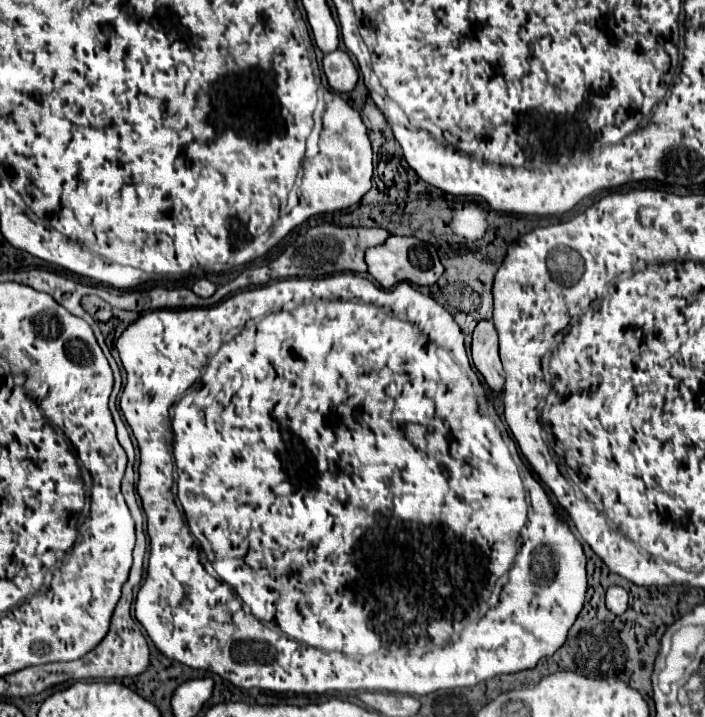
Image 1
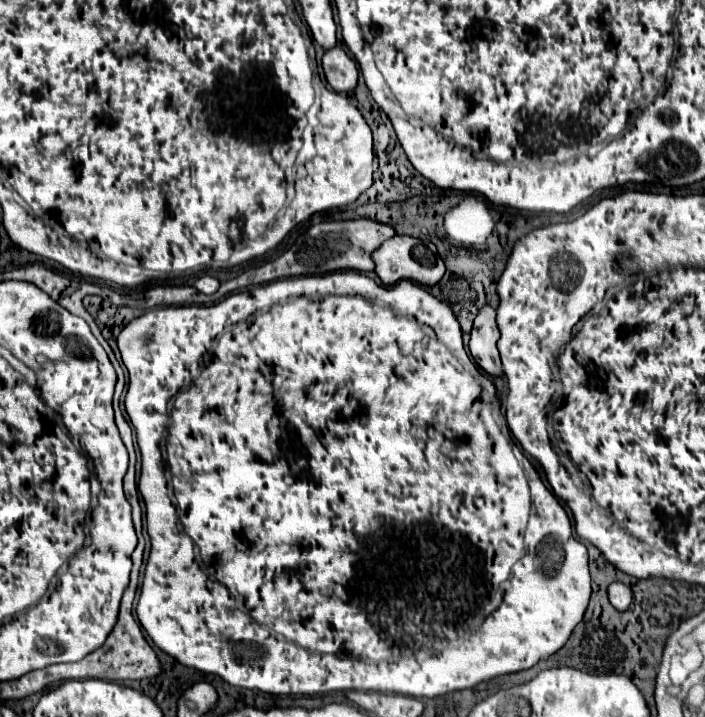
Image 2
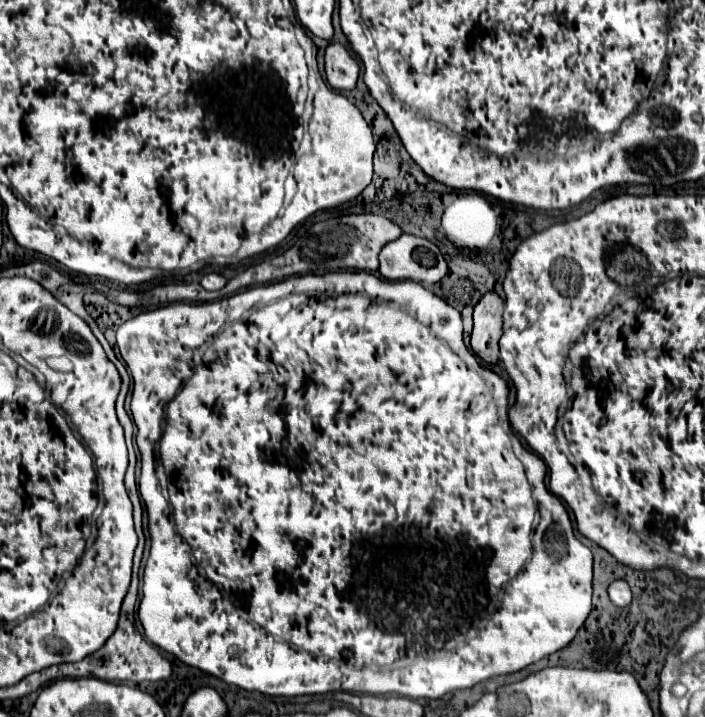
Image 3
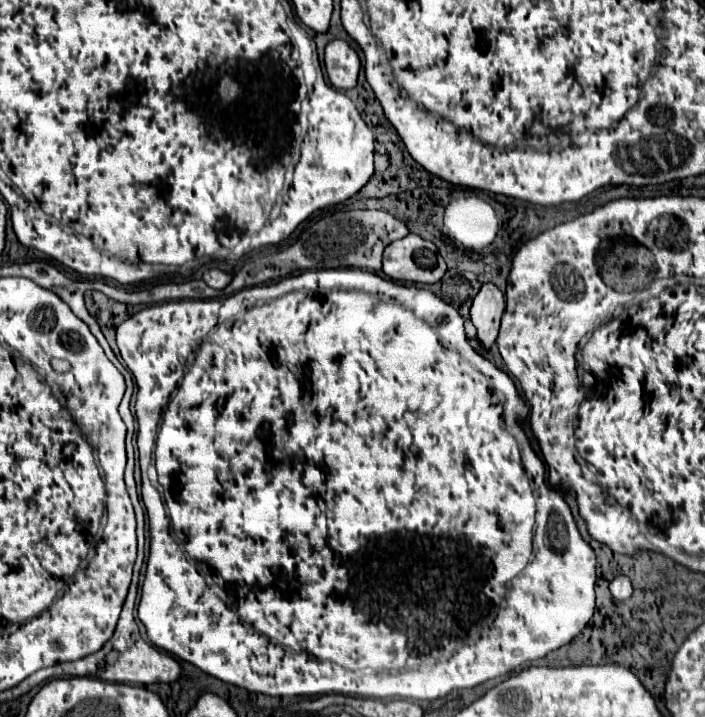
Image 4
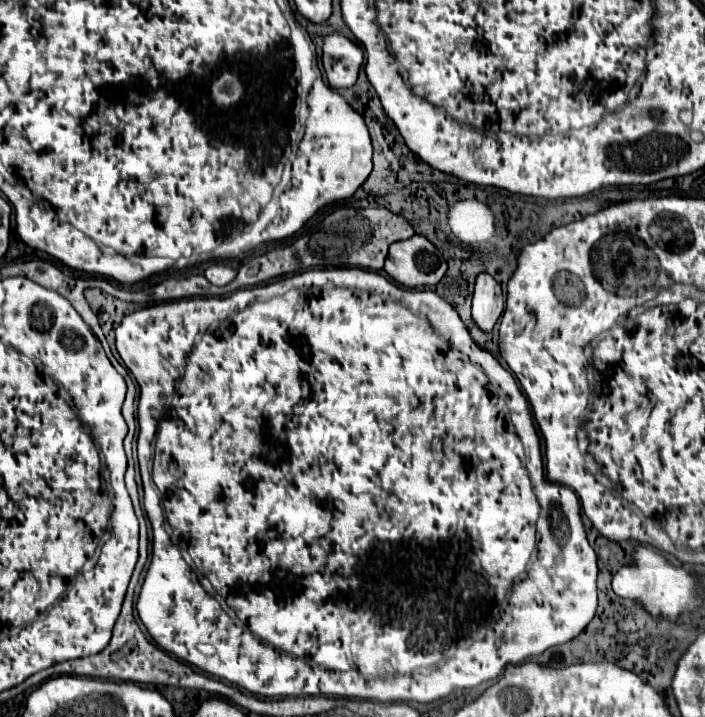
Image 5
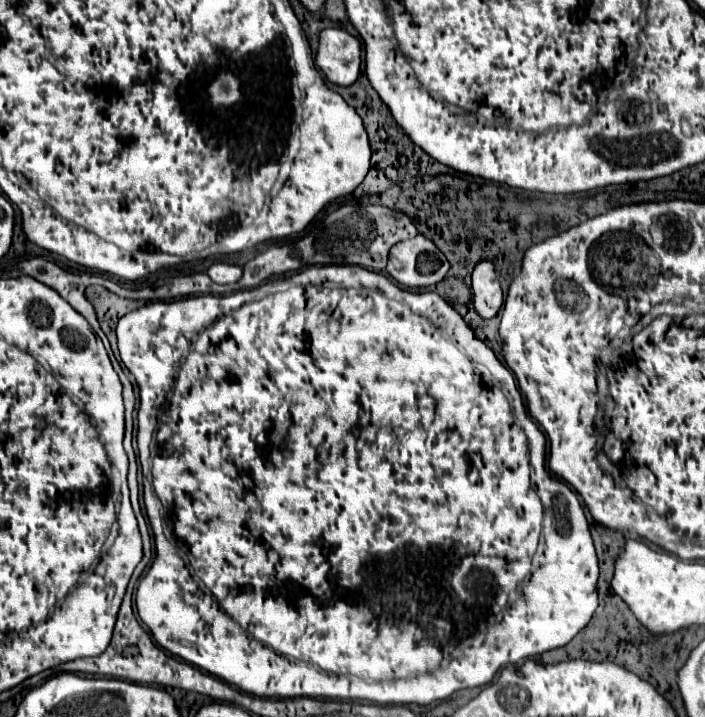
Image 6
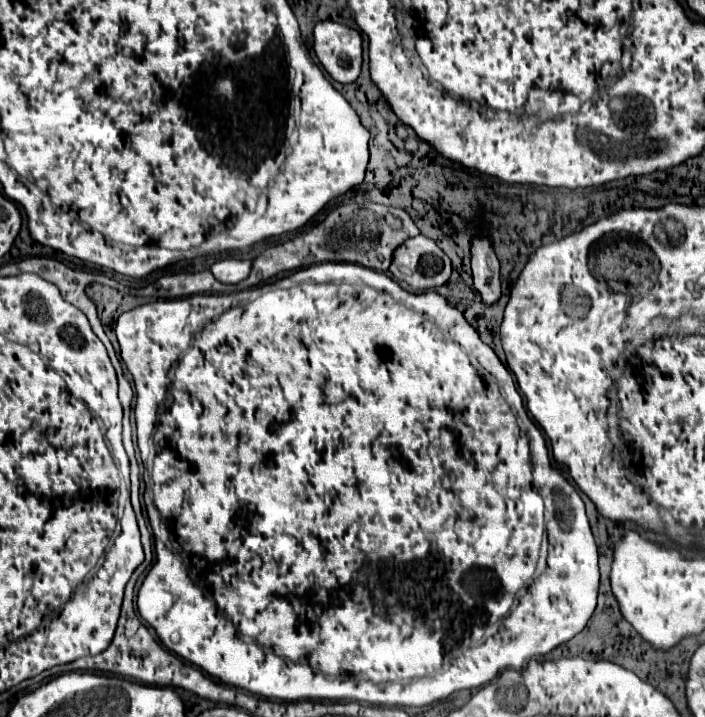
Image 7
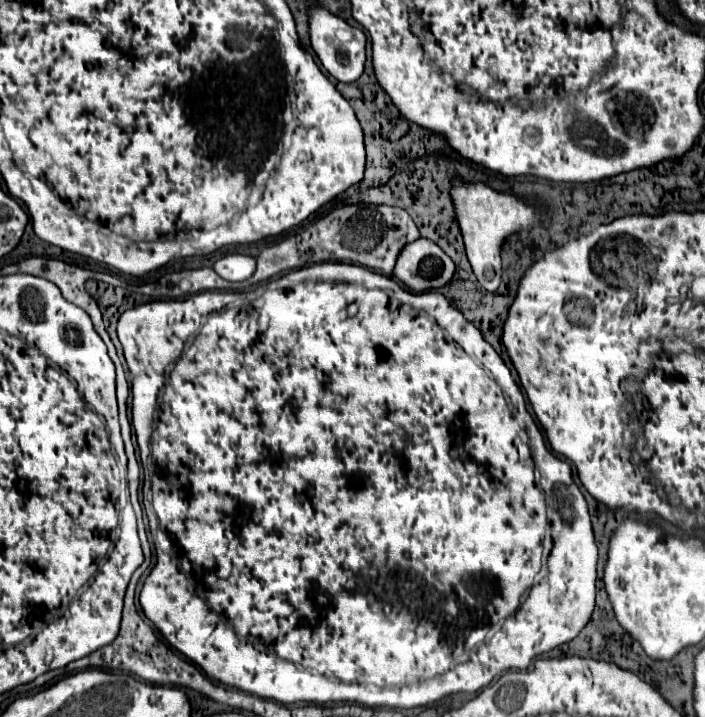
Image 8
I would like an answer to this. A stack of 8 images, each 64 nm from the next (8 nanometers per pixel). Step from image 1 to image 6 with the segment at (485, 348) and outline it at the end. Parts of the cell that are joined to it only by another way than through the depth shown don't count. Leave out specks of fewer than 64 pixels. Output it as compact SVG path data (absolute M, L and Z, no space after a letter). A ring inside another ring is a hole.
M478 262L472 274L472 290L474 290L474 310L482 320L492 320L502 304L504 294L500 282L496 278L492 262Z

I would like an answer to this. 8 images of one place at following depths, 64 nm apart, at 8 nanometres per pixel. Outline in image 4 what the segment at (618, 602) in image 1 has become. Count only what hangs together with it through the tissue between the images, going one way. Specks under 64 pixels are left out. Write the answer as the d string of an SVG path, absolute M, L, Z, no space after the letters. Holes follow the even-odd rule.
M616 576L612 582L610 582L610 592L614 596L614 600L618 602L624 602L632 596L632 584L626 576Z

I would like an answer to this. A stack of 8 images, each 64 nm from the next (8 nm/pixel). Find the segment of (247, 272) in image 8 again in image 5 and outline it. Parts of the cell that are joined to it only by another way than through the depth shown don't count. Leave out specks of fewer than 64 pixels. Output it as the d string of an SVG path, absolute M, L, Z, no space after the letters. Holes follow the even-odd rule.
M210 266L210 268L204 272L204 276L206 276L206 280L208 280L210 284L214 284L214 286L226 286L226 284L230 284L230 282L234 280L236 270L228 268L228 266Z

